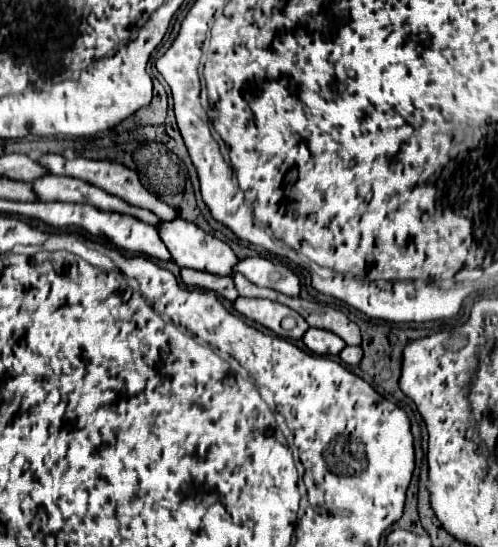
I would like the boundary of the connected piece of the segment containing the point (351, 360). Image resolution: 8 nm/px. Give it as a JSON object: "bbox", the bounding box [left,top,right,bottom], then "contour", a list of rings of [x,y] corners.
{"bbox":[339,346,363,366],"contour":[[[345,346],[339,356],[341,356],[341,360],[343,360],[345,364],[355,364],[355,366],[357,366],[357,364],[363,360],[363,348],[359,348],[359,346],[357,346],[357,348]]]}

